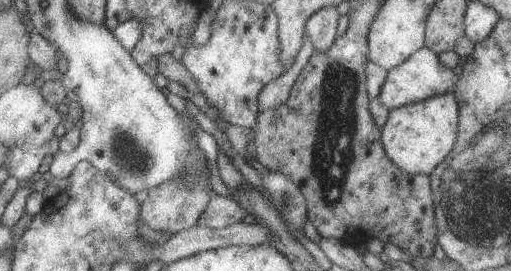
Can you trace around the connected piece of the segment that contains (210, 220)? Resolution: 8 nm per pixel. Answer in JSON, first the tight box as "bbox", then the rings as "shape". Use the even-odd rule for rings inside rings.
{"bbox":[199,194,246,229],"shape":[[[213,194],[214,200],[211,202],[210,208],[207,208],[206,215],[199,220],[201,227],[223,229],[233,224],[241,223],[246,211],[240,206],[240,203],[226,195],[219,196]]]}

